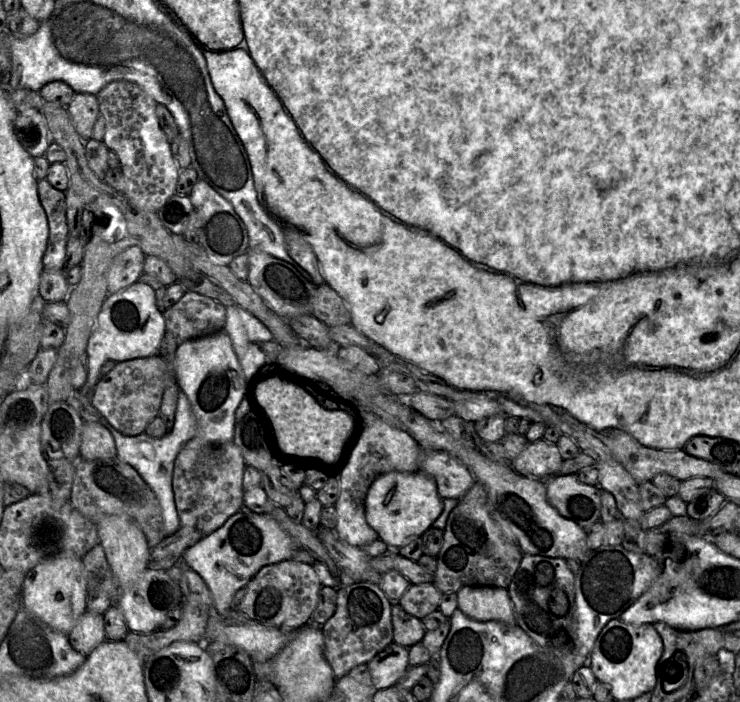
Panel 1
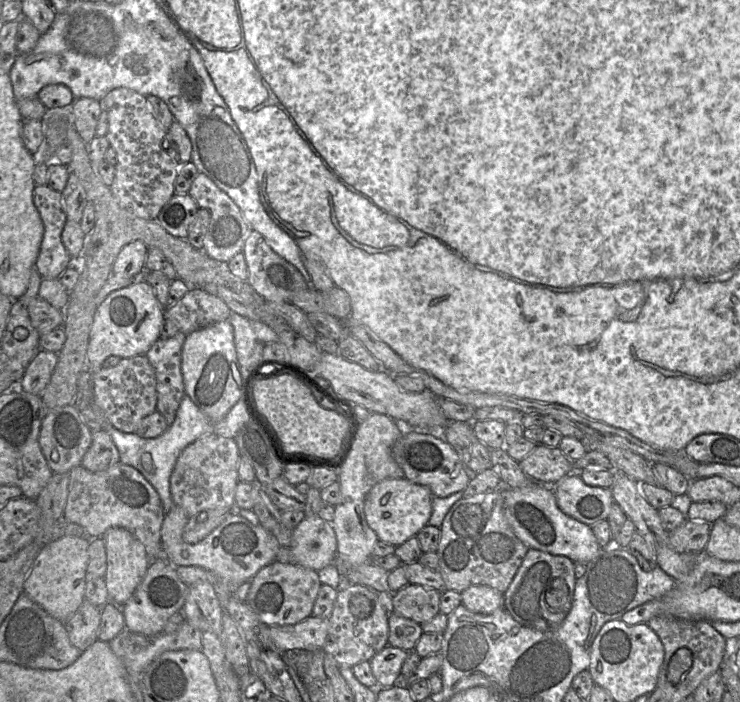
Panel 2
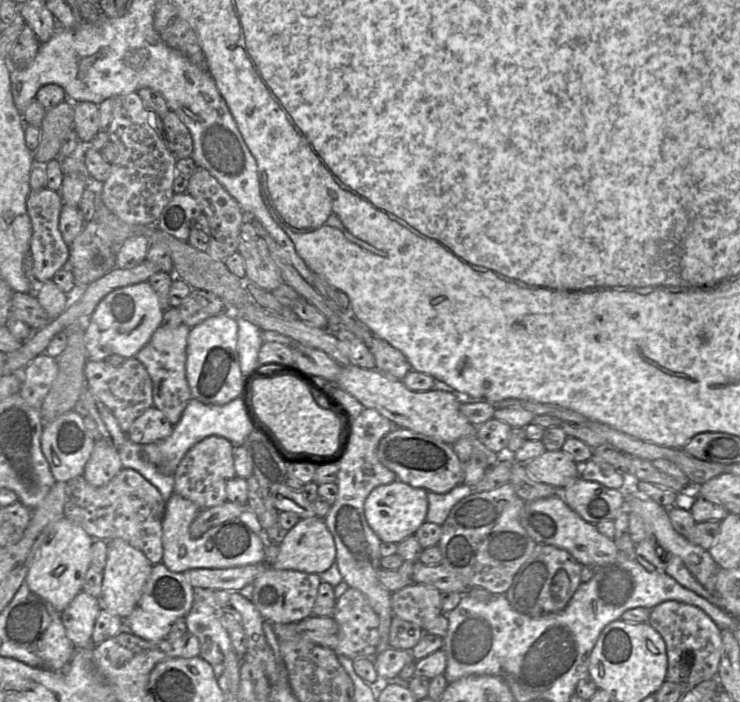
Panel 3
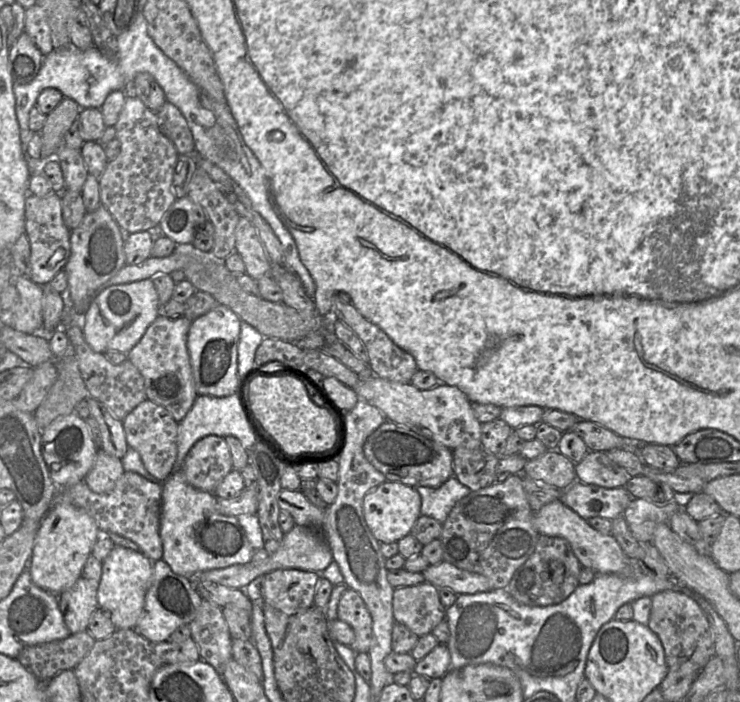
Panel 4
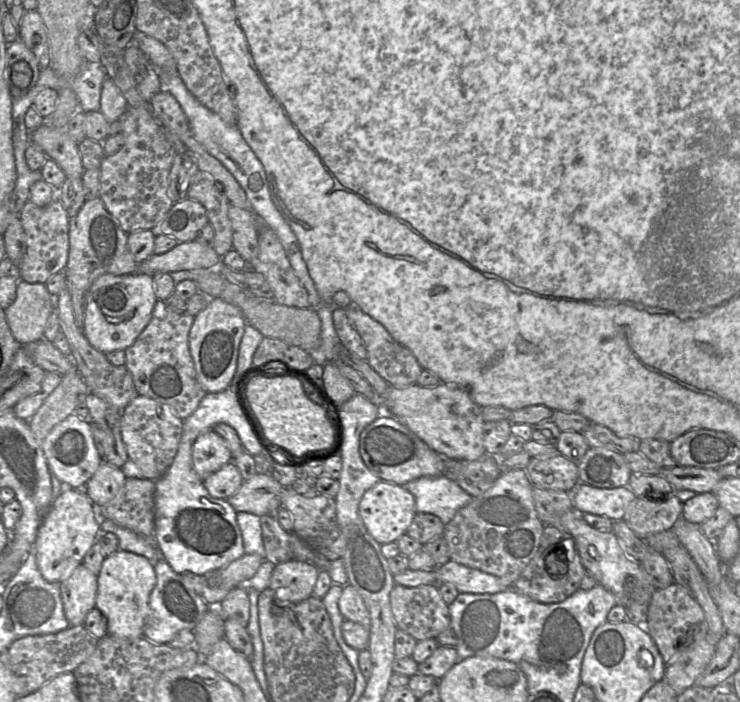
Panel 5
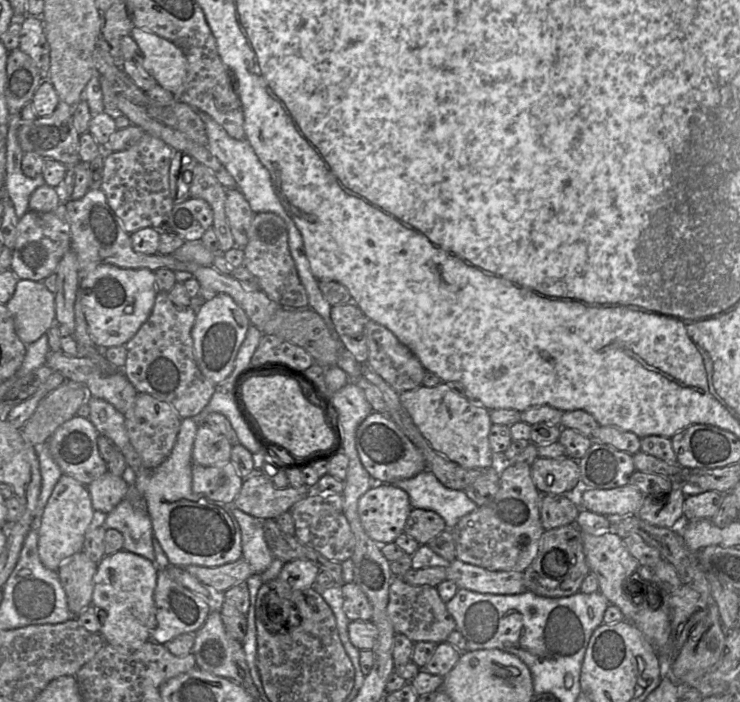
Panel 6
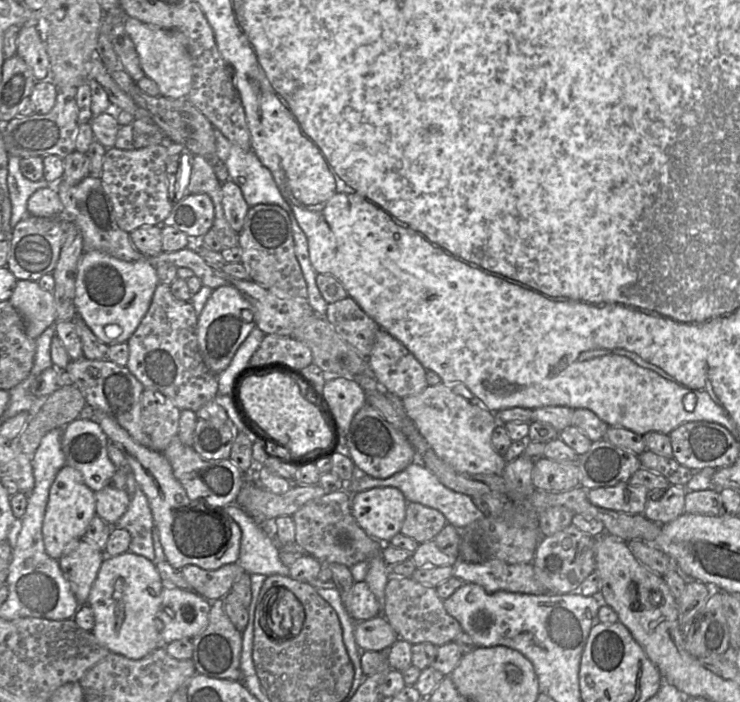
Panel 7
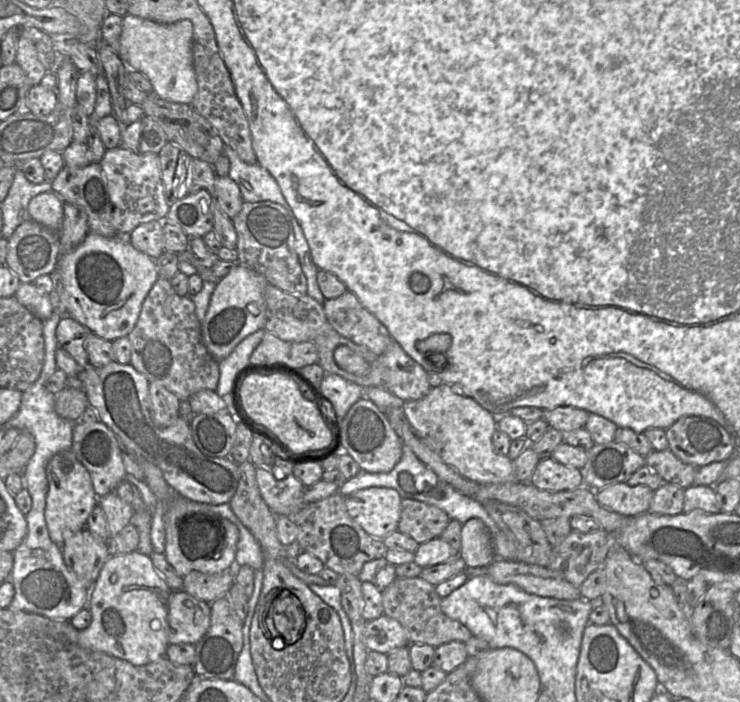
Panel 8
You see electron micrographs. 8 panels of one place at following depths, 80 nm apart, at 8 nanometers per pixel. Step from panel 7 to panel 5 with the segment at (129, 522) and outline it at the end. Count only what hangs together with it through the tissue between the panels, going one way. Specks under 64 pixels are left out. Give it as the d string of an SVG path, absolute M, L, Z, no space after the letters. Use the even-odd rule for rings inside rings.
M99 518L99 525L101 532L110 532L116 535L120 550L141 555L152 563L159 559L159 548L153 544L153 540L146 539L109 519Z

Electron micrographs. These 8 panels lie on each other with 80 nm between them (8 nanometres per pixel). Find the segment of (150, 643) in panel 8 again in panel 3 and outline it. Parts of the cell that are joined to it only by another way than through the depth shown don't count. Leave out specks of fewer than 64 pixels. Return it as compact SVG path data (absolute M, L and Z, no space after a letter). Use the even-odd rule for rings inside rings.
M116 538L107 542L107 560L103 569L100 601L102 608L107 609L124 620L137 606L153 565L140 550L134 548L123 539Z

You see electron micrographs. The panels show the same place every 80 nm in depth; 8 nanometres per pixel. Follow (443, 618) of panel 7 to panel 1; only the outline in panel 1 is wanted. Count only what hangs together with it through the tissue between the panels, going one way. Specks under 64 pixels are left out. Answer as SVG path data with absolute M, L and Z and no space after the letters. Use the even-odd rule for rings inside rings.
M433 583L411 584L397 603L405 612L421 620L438 610L441 596Z

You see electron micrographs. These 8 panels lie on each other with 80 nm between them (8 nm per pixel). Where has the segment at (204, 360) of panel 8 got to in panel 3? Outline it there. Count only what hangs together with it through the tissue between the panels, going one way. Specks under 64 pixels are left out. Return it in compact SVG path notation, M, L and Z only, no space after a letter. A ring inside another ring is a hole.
M181 324L174 329L160 326L149 342L136 354L146 368L153 384L153 406L159 409L174 426L192 398L186 378L187 341L191 328Z

